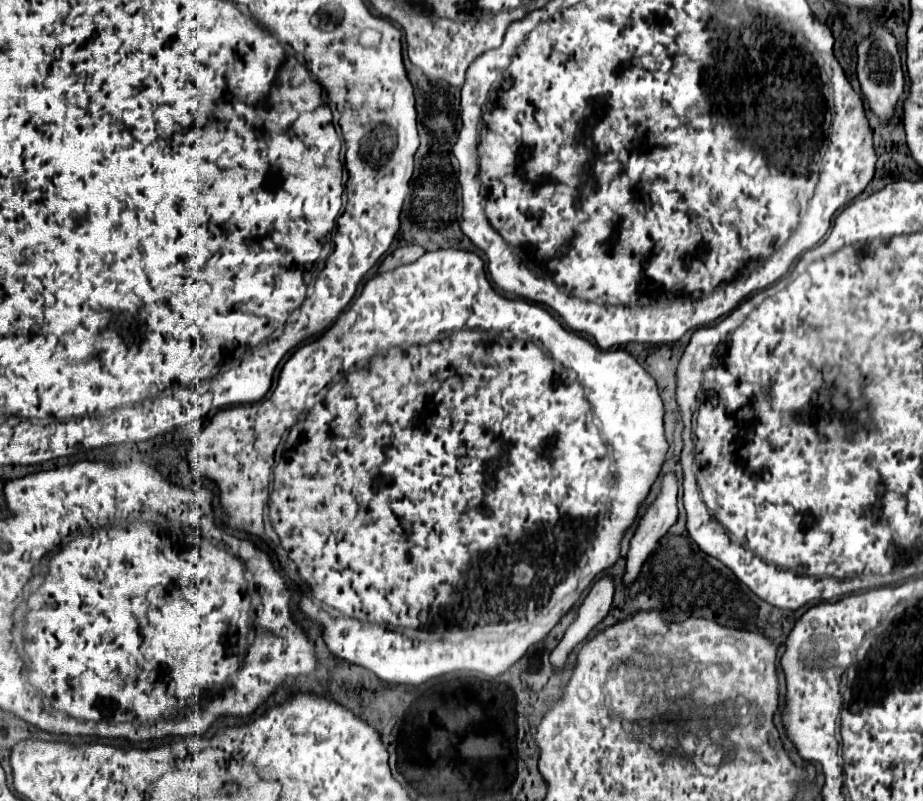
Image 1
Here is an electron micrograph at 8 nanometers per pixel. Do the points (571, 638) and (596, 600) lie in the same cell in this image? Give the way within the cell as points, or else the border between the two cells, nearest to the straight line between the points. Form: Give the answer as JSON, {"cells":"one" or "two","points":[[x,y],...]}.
{"cells":"one","points":[[586,619]]}

